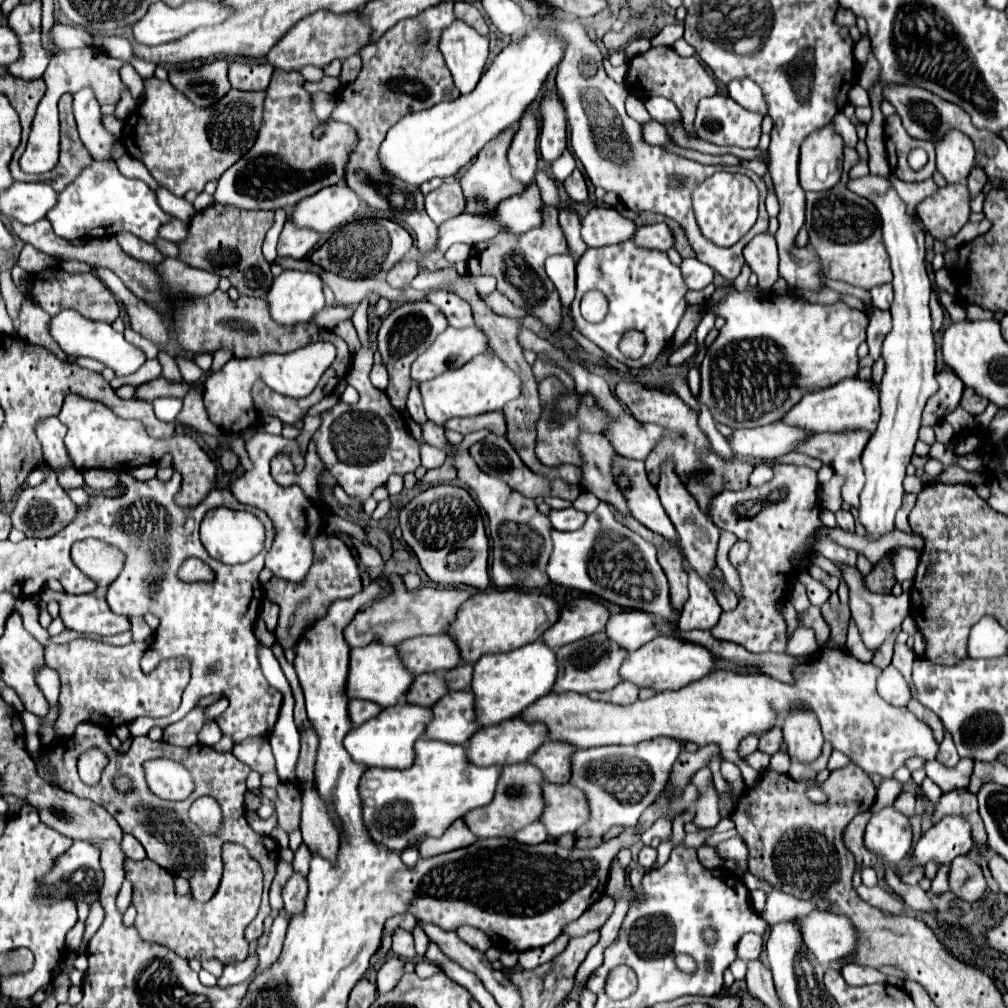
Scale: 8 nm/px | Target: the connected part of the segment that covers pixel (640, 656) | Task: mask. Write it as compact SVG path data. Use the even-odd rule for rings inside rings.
M656 636L650 640L650 644L644 644L642 648L628 652L626 660L622 662L620 676L624 682L632 682L638 688L652 688L656 692L664 690L680 690L682 686L700 680L702 676L710 674L714 668L712 654L694 642L682 642L672 636Z

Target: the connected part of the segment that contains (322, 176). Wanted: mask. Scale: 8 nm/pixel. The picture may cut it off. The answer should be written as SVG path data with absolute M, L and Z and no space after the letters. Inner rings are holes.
M276 70L272 74L272 82L266 90L264 100L264 118L262 128L258 132L258 138L254 146L234 164L226 174L222 174L218 188L214 192L216 202L220 204L232 204L244 210L274 210L274 208L286 208L290 210L296 202L300 202L306 196L316 194L318 190L326 186L334 186L344 180L344 168L350 160L350 154L354 152L358 144L358 132L350 124L334 122L334 120L318 120L312 112L312 96L304 90L304 78L298 72L282 72ZM316 128L324 128L320 138L314 138L312 132Z

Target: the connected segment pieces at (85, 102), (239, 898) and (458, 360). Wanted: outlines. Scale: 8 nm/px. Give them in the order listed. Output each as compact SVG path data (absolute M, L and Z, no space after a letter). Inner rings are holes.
M90 88L74 94L74 116L78 122L80 140L90 152L92 160L112 160L112 152L120 138L104 128L100 106Z
M226 842L222 846L223 874L212 900L208 904L196 902L190 894L178 898L174 894L174 876L152 860L134 862L124 858L126 880L132 882L132 906L136 908L136 930L142 940L158 942L186 960L220 960L222 964L242 962L248 956L248 942L244 940L246 926L256 918L262 898L262 868L240 844Z
M448 328L436 342L420 354L412 364L412 380L426 382L438 374L464 366L476 354L482 354L488 346L488 336L478 328Z

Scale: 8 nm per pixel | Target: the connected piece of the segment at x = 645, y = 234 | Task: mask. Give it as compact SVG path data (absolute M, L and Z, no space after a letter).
M664 222L652 224L652 226L638 228L634 234L634 242L642 248L656 248L656 250L666 252L668 248L674 246L674 234Z

